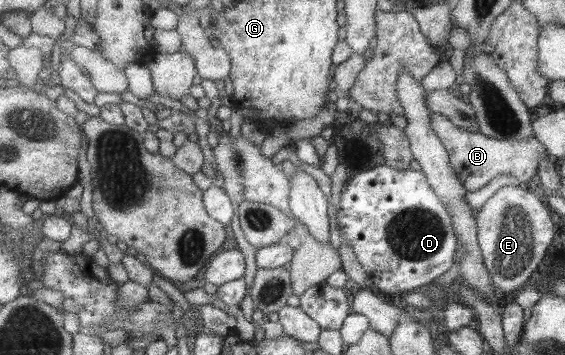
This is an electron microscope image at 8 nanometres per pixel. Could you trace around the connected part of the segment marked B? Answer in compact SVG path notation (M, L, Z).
M432 111L428 112L430 112L430 124L432 124L434 134L441 137L441 141L445 144L450 160L452 160L453 168L458 174L459 180L465 185L467 192L476 192L486 187L486 184L489 184L492 180L496 180L498 176L505 176L506 174L518 178L523 186L539 174L540 160L546 158L549 154L548 149L542 144L542 141L538 140L538 137L522 140L498 140L482 133L470 132L470 130L460 128L442 114L433 113Z

